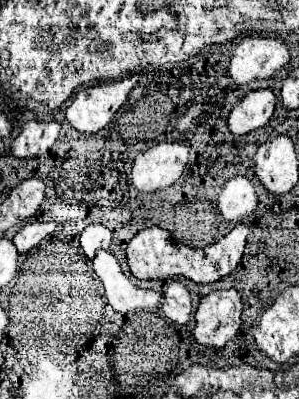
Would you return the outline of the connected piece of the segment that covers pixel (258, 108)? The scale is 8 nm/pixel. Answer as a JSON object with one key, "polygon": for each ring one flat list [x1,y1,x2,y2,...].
{"polygon":[[271,89,249,91,229,113,229,131,233,135,245,135,253,129,265,125,265,119,271,119,277,105,277,97]]}

